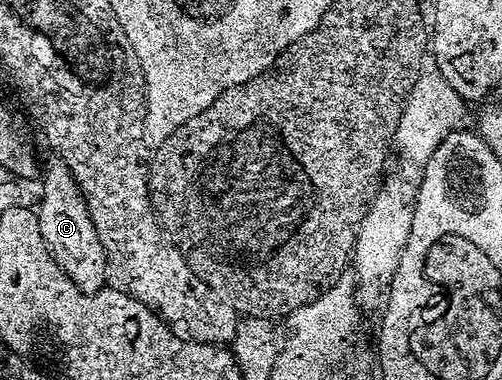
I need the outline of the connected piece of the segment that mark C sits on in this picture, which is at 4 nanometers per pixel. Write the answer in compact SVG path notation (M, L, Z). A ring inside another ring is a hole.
M53 159L49 166L44 166L43 177L45 182L41 185L41 197L39 193L39 205L41 209L36 210L39 231L43 235L43 243L47 251L59 263L59 267L66 273L84 293L98 293L107 285L107 266L105 263L105 252L103 243L99 243L99 235L95 235L95 223L91 223L89 208L85 202L85 196L81 194L81 188L75 183L75 179L70 175L69 169L60 161Z

